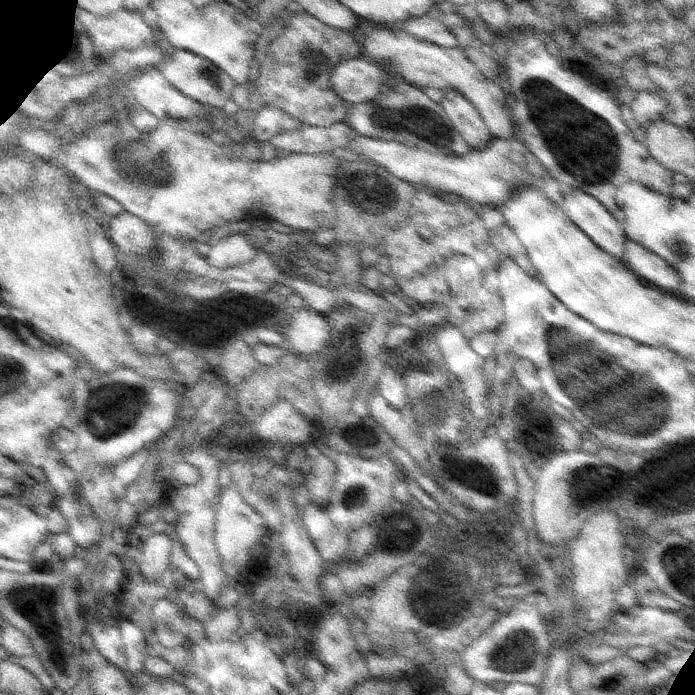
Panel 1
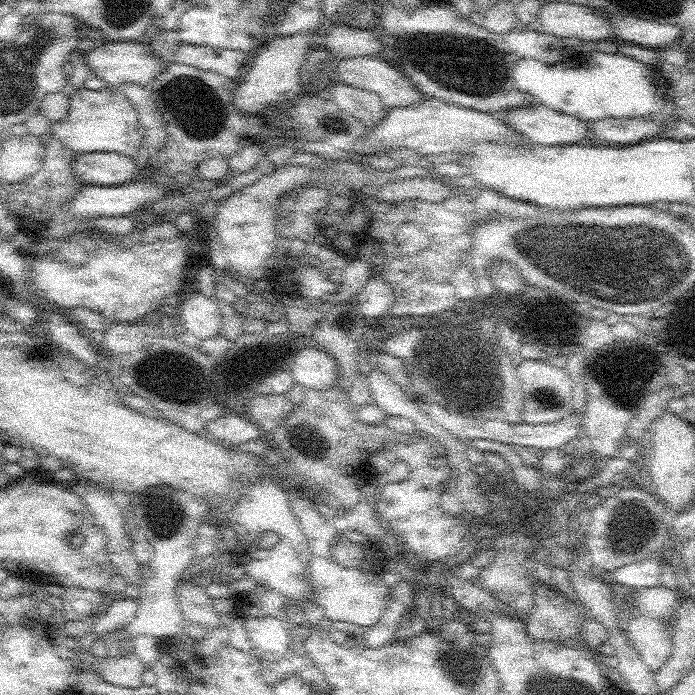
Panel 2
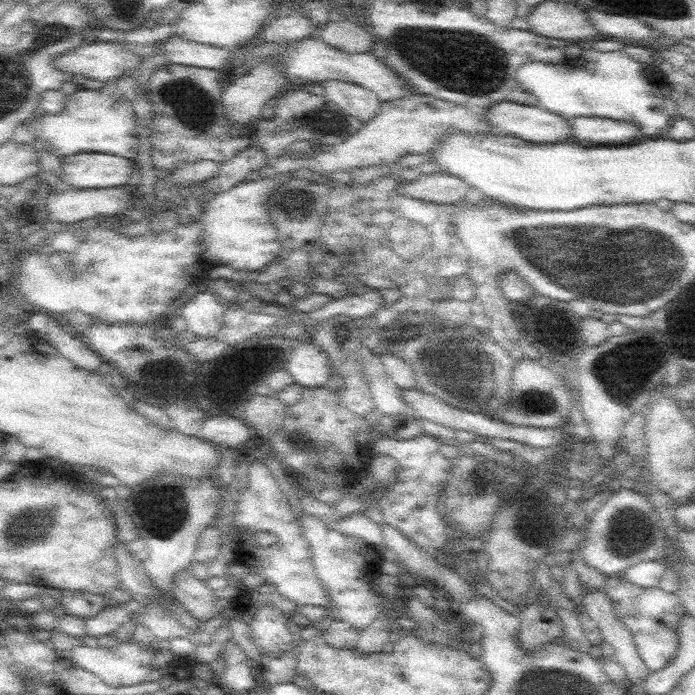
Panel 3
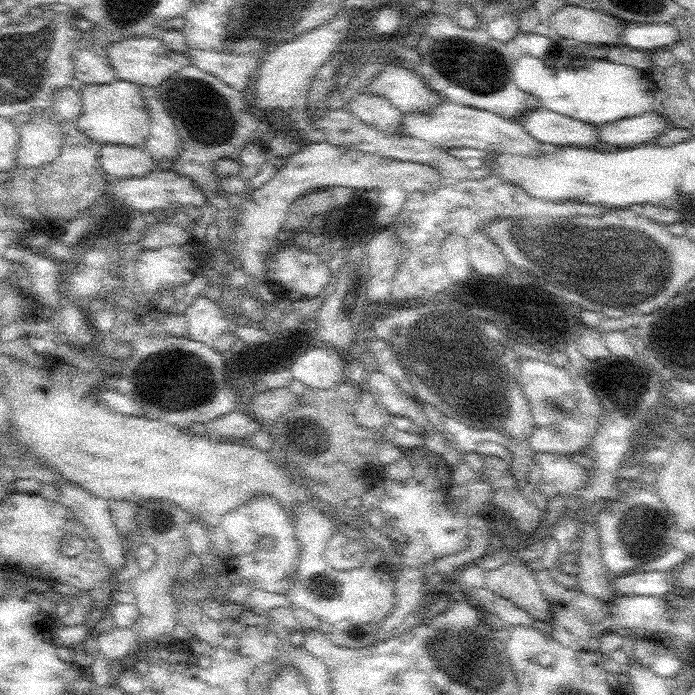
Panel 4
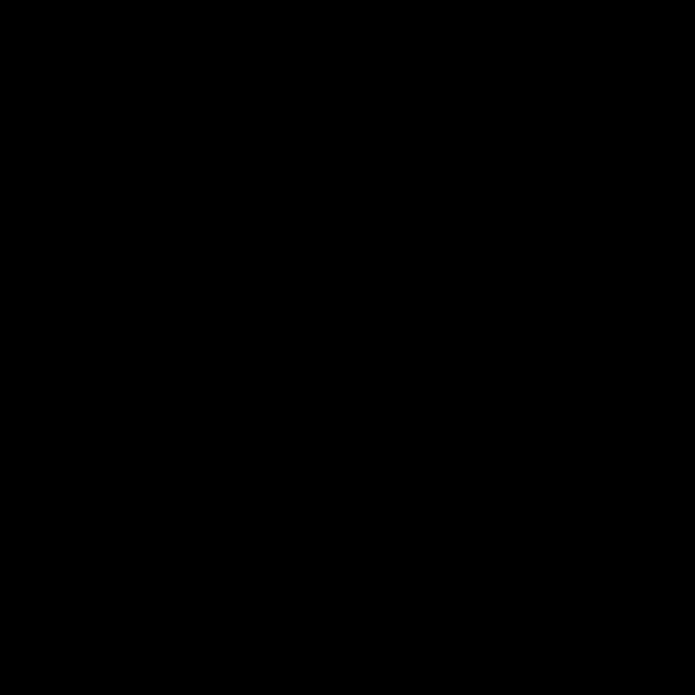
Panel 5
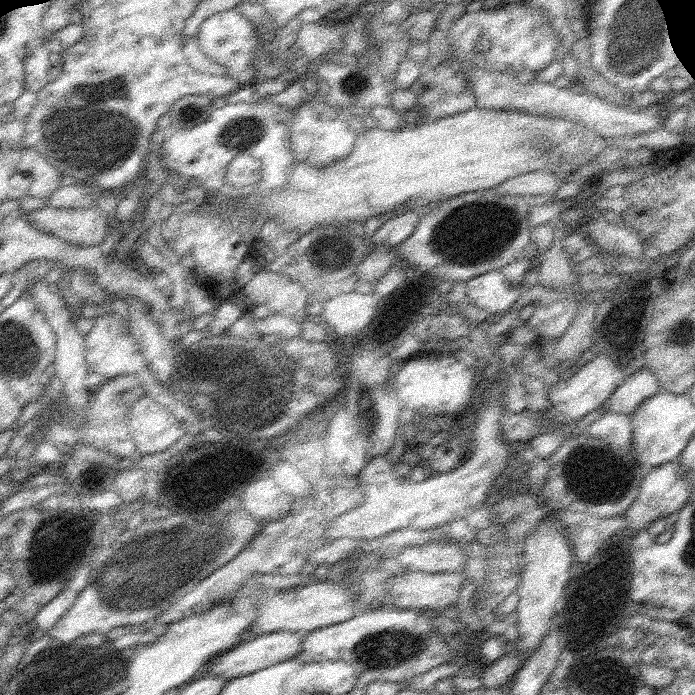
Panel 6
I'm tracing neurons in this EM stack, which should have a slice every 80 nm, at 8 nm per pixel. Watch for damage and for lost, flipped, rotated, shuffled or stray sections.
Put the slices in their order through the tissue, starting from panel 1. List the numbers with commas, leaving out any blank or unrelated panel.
1, 3, 2, 4, 6

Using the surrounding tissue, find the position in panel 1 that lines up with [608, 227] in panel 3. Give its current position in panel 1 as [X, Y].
[625, 360]

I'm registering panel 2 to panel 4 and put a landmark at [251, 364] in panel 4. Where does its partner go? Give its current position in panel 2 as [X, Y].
[252, 366]

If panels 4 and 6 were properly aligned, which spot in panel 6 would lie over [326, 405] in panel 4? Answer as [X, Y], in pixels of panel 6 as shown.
[332, 285]

